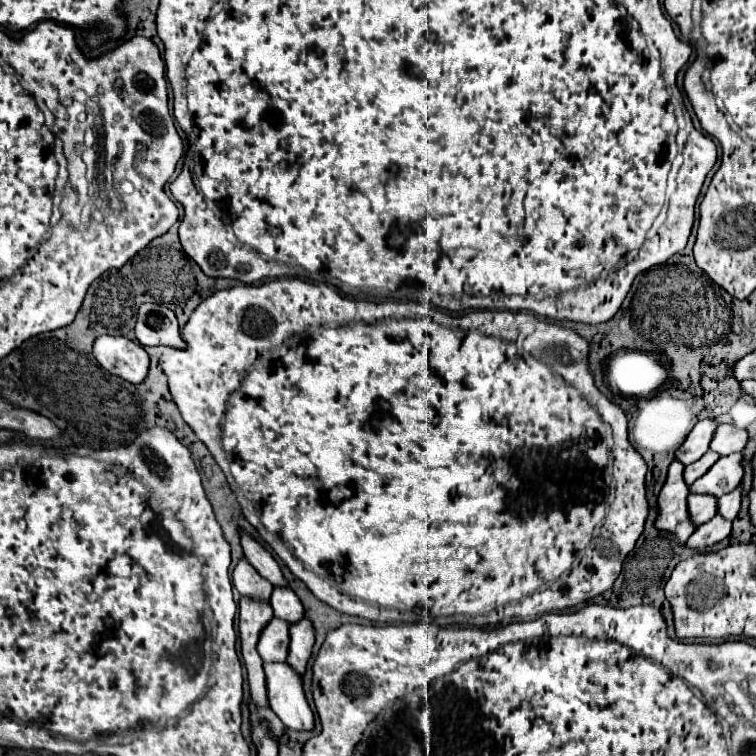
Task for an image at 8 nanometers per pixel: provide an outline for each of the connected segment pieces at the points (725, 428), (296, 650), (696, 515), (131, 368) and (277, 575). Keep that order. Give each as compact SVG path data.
M719 424L715 428L709 448L721 456L727 456L733 452L741 452L745 448L745 442L747 442L747 430L735 428L731 424Z
M305 616L299 622L291 624L289 634L291 634L291 644L289 644L287 662L303 676L307 660L311 658L311 648L315 644L315 630L311 620Z
M689 494L687 496L687 506L689 506L689 518L695 526L701 526L703 522L709 522L715 516L715 498L711 496L697 496Z
M99 336L93 354L105 370L131 384L139 384L147 376L149 354L141 344L125 336Z
M239 530L239 532L241 532L241 546L245 552L245 558L255 566L255 570L259 570L259 574L267 578L273 586L285 586L287 582L279 570L277 560L271 556L271 552L245 530Z

